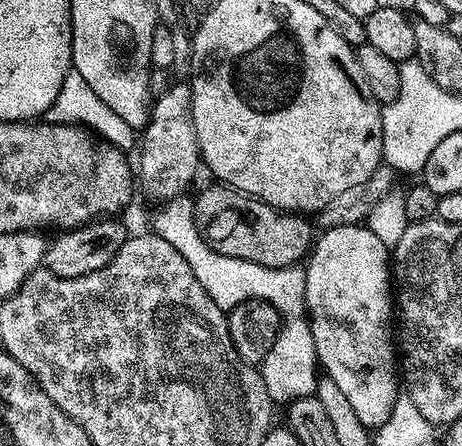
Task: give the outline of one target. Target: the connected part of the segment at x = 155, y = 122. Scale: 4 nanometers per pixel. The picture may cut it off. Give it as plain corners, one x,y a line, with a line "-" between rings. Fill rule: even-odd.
171,83
170,89
160,94
150,105
150,121
146,124
140,136
142,153
136,160
136,176
140,188
154,200
169,202
181,197
182,192
194,180
198,168
200,172
200,157
196,142
196,126
192,122
192,94
189,83

